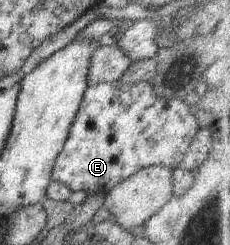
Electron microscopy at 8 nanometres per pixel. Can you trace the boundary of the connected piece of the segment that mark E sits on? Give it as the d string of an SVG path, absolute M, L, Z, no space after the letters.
M147 79L133 85L120 80L89 86L85 90L68 138L56 157L51 180L63 182L72 192L84 191L105 195L113 186L137 170L152 165L162 165L169 169L178 167L198 131L198 121L189 106L180 99L164 100L158 97L153 93L152 85Z

